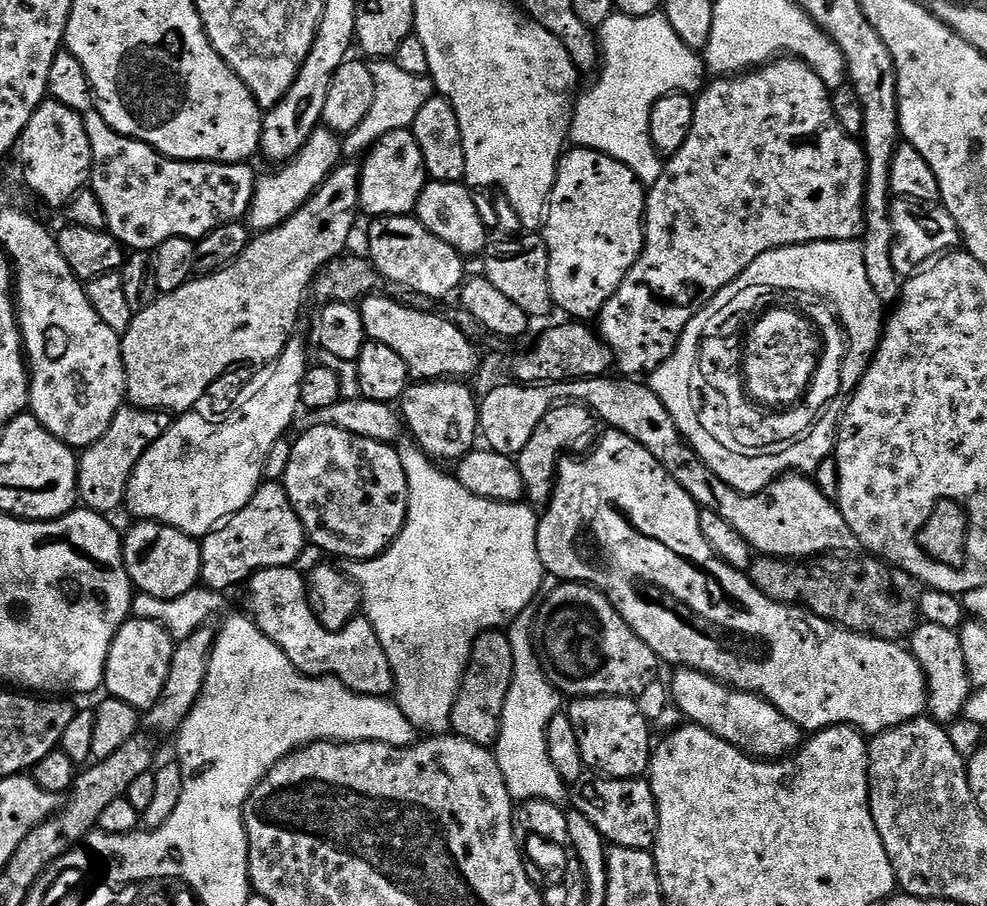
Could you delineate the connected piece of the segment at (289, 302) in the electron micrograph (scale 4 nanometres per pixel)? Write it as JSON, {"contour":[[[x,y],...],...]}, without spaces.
{"contour":[[[356,162],[337,164],[294,215],[276,228],[253,235],[237,260],[230,261],[225,268],[189,279],[178,290],[157,295],[152,303],[133,315],[120,341],[126,400],[131,407],[179,413],[185,407],[184,400],[202,399],[204,391],[223,372],[239,364],[263,366],[280,356],[284,343],[295,329],[292,327],[296,324],[296,311],[304,292],[306,296],[309,291],[312,277],[323,264],[345,255],[347,248],[344,247],[352,236],[356,212],[360,208],[360,170],[361,165]]]}

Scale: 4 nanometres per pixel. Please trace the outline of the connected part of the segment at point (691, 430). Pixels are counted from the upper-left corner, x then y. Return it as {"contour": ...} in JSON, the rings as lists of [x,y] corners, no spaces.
{"contour":[[[697,311],[696,315],[686,326],[686,330],[680,336],[676,348],[670,354],[668,360],[664,360],[656,367],[655,372],[650,376],[650,387],[652,393],[656,395],[662,402],[662,406],[666,406],[666,410],[670,414],[670,418],[674,418],[674,422],[678,426],[681,436],[687,440],[690,447],[695,450],[698,455],[704,459],[704,464],[710,466],[710,470],[718,478],[722,478],[722,482],[726,482],[734,490],[739,492],[760,492],[766,485],[772,483],[774,474],[816,474],[821,471],[816,464],[800,464],[794,462],[789,454],[776,458],[776,464],[773,456],[760,456],[760,460],[744,460],[744,456],[732,456],[732,452],[723,452],[720,445],[708,440],[708,436],[701,431],[701,425],[697,423],[696,415],[693,415],[692,406],[688,398],[689,376],[692,370],[692,356],[695,356],[693,349],[696,348],[696,328],[700,328],[700,320],[704,320],[701,312]]]}

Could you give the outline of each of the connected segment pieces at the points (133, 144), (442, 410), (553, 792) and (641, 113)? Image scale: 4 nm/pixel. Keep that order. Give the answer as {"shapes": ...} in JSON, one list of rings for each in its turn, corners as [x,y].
{"shapes":[[[[67,50],[57,52],[48,74],[48,90],[51,99],[70,106],[82,118],[88,135],[92,167],[90,191],[96,196],[104,215],[104,228],[128,250],[154,250],[162,242],[175,236],[197,241],[201,236],[220,224],[240,222],[247,217],[256,192],[257,173],[252,173],[252,164],[223,164],[209,160],[169,160],[141,140],[124,136],[107,124],[95,106],[88,86],[88,79],[78,62]]],[[[456,378],[442,380],[425,380],[423,382],[409,383],[404,390],[404,395],[398,401],[398,411],[403,423],[410,431],[411,439],[419,444],[421,450],[430,457],[440,460],[459,461],[460,457],[473,451],[475,440],[478,440],[478,400],[472,397],[472,392],[467,388],[467,383]]],[[[529,615],[522,616],[506,630],[511,650],[511,678],[503,700],[494,755],[513,801],[549,800],[551,804],[560,804],[566,796],[566,780],[550,762],[545,730],[550,718],[559,713],[562,696],[544,677],[544,671],[540,668],[540,659],[532,648],[531,621]]],[[[614,14],[606,18],[598,30],[598,52],[602,63],[595,73],[596,81],[574,104],[571,143],[622,162],[634,170],[641,184],[650,186],[658,182],[665,165],[650,138],[652,108],[673,92],[696,94],[705,87],[701,53],[681,42],[663,14],[642,18]]]]}

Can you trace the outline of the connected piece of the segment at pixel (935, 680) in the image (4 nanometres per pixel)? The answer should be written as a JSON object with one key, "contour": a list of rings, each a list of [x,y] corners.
{"contour":[[[921,623],[912,631],[910,651],[924,674],[927,715],[937,722],[949,722],[955,716],[959,717],[970,695],[968,676],[960,653],[959,635],[946,626]]]}

